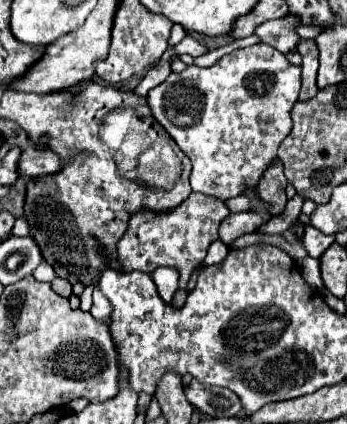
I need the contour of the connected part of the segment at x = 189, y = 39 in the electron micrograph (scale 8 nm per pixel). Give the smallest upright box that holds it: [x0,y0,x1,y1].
[166,34,206,62]

